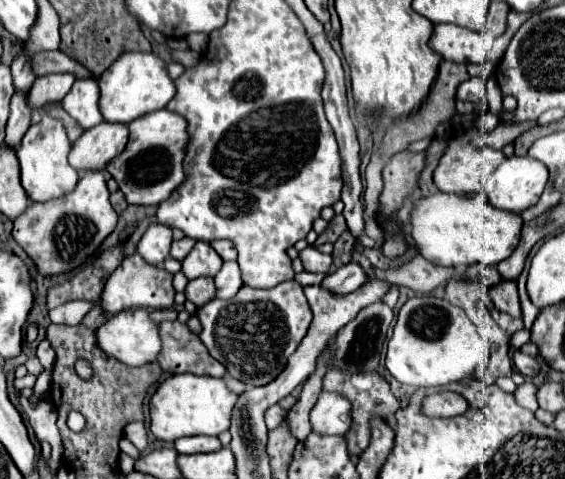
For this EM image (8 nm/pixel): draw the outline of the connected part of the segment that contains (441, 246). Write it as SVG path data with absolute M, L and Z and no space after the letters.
M435 193L417 199L411 211L413 239L421 255L431 263L443 267L469 267L473 263L497 265L507 259L519 243L523 219L517 213L495 209L485 195L459 197L449 193Z

